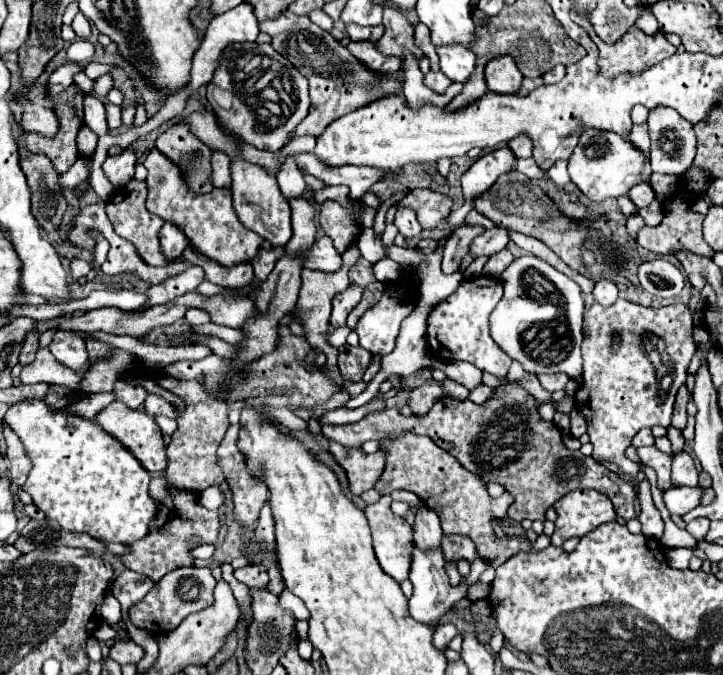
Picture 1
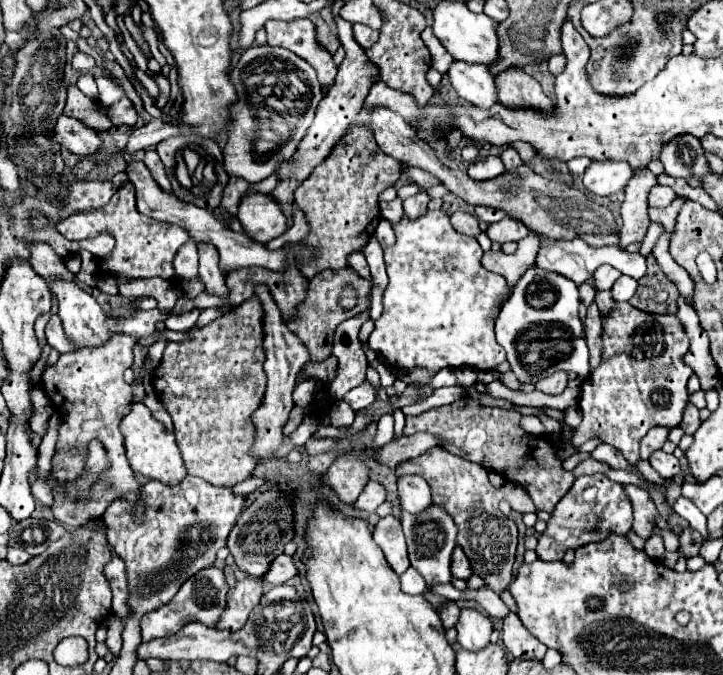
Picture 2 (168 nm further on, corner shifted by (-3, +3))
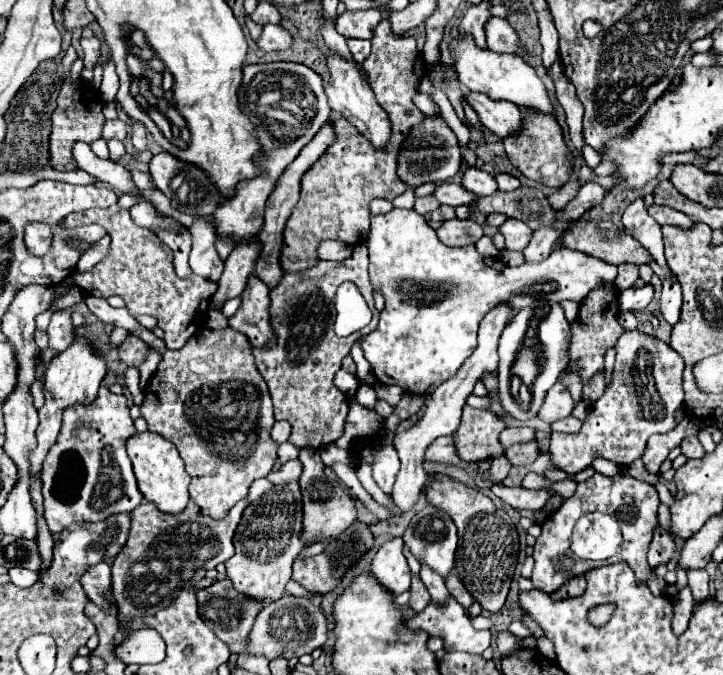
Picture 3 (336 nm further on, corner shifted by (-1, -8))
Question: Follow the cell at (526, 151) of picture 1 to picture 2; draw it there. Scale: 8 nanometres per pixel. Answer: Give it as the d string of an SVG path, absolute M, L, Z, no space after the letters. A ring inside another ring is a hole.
M513 146L505 148L505 152L501 154L501 160L503 160L507 170L515 170L521 164L521 158L519 158L519 154L517 154L517 150Z

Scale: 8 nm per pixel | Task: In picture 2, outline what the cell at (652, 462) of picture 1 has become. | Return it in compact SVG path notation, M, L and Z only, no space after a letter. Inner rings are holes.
M663 450L653 452L653 454L649 456L649 462L651 462L651 466L653 466L663 478L671 478L671 476L675 476L675 474L679 472L679 460L677 460L673 454L667 454L667 452L663 452Z

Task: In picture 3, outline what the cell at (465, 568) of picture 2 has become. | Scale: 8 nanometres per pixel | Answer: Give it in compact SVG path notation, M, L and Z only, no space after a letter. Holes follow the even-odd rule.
M451 573L445 581L447 581L447 589L449 589L449 593L457 599L457 603L459 603L461 607L469 609L469 607L473 605L473 597L471 597L471 595L469 595L469 591L463 587L461 579L459 579L455 573Z

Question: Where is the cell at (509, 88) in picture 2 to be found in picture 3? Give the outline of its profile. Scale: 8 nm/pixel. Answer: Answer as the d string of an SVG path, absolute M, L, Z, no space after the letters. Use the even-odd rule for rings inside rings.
M523 111L523 131L511 137L505 137L503 141L505 153L511 159L511 163L529 179L541 181L547 187L559 189L569 181L569 175L573 171L571 165L571 153L569 147L563 141L563 131L553 115Z

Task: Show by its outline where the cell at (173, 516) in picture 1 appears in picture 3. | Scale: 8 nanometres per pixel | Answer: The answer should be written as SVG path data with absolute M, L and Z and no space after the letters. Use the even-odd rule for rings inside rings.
M257 479L251 485L249 497L239 501L221 521L201 513L201 509L193 501L187 505L185 511L177 515L161 513L153 503L143 501L133 511L129 541L113 563L113 595L117 599L121 615L153 615L161 607L169 605L181 589L195 587L195 583L205 577L205 571L215 569L219 563L231 559L235 553L233 533L239 525L243 509L249 505L249 501L257 499L271 487L273 483L269 479Z

